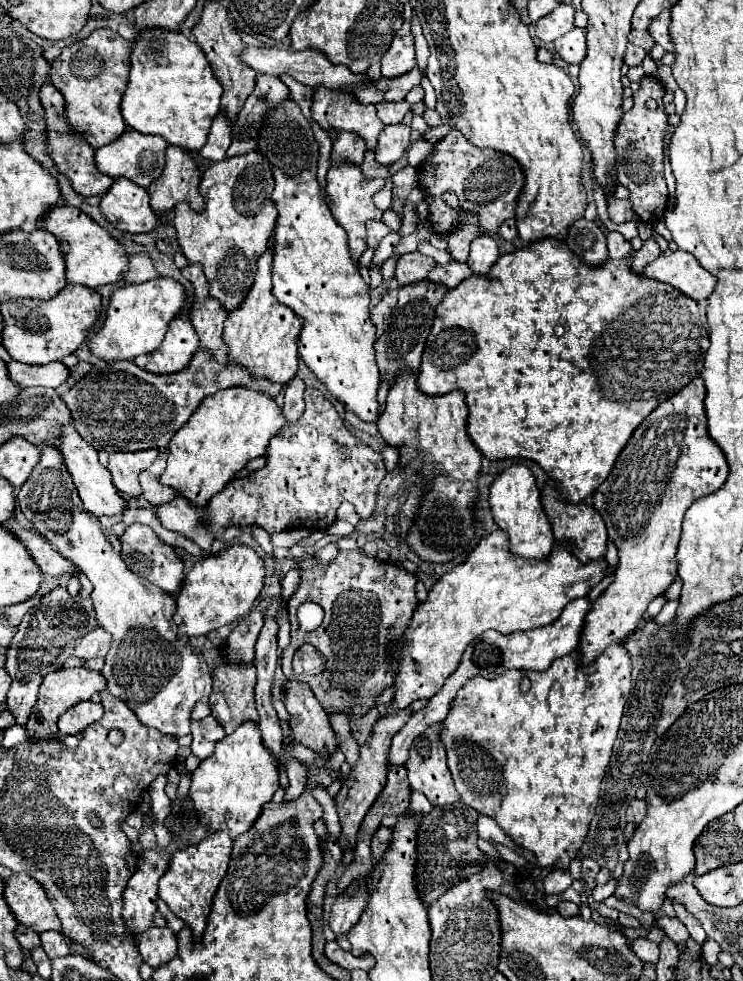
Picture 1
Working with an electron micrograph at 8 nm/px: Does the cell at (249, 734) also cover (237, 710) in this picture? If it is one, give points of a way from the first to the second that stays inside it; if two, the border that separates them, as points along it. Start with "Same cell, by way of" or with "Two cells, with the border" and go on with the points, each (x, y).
Two cells, with the border (227, 734), (231, 735), (240, 725), (242, 725), (242, 723), (245, 723), (247, 720), (254, 720), (255, 722), (258, 722)

